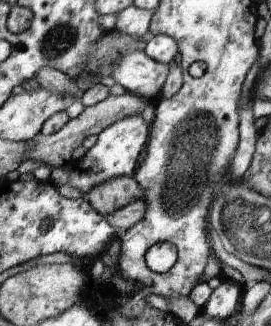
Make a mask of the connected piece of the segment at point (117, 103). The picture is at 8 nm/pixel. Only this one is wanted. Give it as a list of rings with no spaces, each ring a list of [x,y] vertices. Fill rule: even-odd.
[[[126,91],[119,96],[108,96],[106,99],[95,103],[94,105],[85,107],[82,113],[76,118],[70,118],[67,125],[60,131],[45,136],[40,133],[36,139],[32,139],[35,143],[35,147],[29,156],[29,159],[44,159],[48,162],[49,166],[55,165],[56,168],[65,166],[72,161],[72,151],[78,146],[83,145],[83,141],[91,136],[93,133],[100,133],[103,129],[106,129],[109,125],[112,125],[118,118],[124,116],[140,114],[146,105],[154,103],[156,105],[160,101],[161,97],[157,98],[153,102],[147,98],[135,96],[133,93]]]

